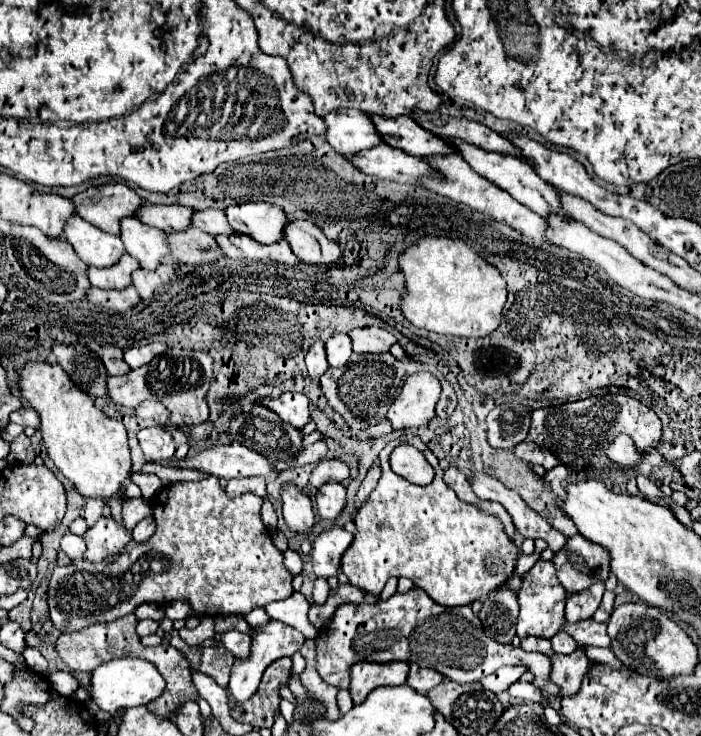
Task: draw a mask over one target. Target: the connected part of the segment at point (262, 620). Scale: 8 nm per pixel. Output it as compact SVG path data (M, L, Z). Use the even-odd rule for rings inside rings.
M256 608L245 615L246 621L251 626L264 625L268 623L271 618L266 614L264 608Z

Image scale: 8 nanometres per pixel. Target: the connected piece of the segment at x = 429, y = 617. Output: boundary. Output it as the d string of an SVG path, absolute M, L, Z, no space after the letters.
M412 588L406 594L396 592L388 600L380 600L374 604L366 604L366 602L358 604L358 606L356 604L340 604L336 608L332 620L316 636L316 670L328 684L332 684L336 688L348 688L348 682L350 682L348 670L356 662L394 662L394 660L402 660L408 664L416 662L422 668L434 668L440 674L444 674L446 678L460 682L460 684L476 682L476 680L496 672L500 666L526 666L534 674L532 684L548 694L548 702L554 702L560 694L560 686L552 686L552 682L548 682L552 662L546 654L526 652L522 648L504 646L504 644L494 642L492 638L488 638L482 632L482 622L472 612L470 606L456 606L456 608L440 606L440 604L432 602L432 598L420 588Z

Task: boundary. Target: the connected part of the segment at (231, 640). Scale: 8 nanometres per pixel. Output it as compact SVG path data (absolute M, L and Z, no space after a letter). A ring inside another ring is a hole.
M230 630L222 634L220 640L232 654L234 658L248 658L248 650L250 650L250 636L242 634L238 630Z

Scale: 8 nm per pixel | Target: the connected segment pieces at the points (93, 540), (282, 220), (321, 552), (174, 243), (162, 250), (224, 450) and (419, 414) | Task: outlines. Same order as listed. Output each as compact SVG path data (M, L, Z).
M100 518L100 522L86 530L84 540L88 546L84 558L88 562L102 562L116 556L132 540L132 534L112 518Z
M248 202L242 206L230 206L224 212L236 232L252 234L252 238L264 244L284 240L284 226L288 226L290 222L282 208L268 202Z
M328 528L320 536L316 536L312 544L312 564L314 574L322 578L338 576L340 572L340 558L344 556L344 550L352 544L352 534L344 528Z
M188 228L186 232L168 234L168 242L172 248L172 256L180 264L208 264L220 260L220 248L216 246L216 238L204 234L202 230Z
M124 218L122 220L120 238L122 238L124 246L126 246L126 252L130 256L134 256L142 264L142 268L146 268L146 270L156 270L162 264L162 260L170 256L168 242L164 242L166 234L156 230L156 228L152 228L152 226L148 226L148 224L144 224L144 222L140 222L138 218Z
M232 442L230 446L210 446L202 448L198 454L194 454L188 460L180 460L178 466L184 468L196 468L206 474L218 476L218 478L252 478L252 476L264 476L274 478L278 472L276 468L264 458L262 454Z
M418 372L408 376L400 396L388 410L388 420L394 430L410 426L428 426L436 416L436 402L440 400L440 382L430 372Z

